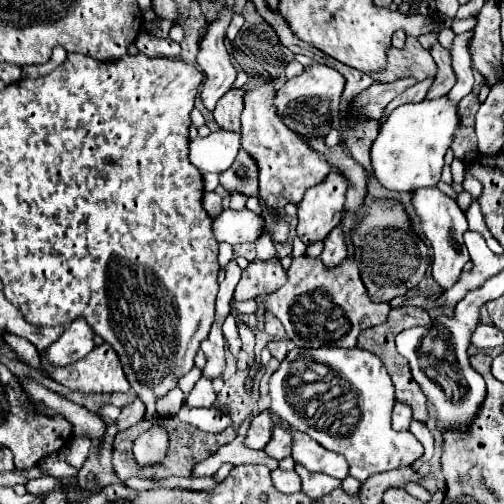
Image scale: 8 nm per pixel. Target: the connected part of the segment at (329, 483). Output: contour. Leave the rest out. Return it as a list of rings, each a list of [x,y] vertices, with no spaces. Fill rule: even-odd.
[[[300,463],[294,467],[294,471],[302,479],[302,491],[312,499],[320,499],[342,485],[340,479],[332,479],[328,475],[322,475],[322,473],[312,473],[312,471],[304,469],[304,465],[300,465]]]

